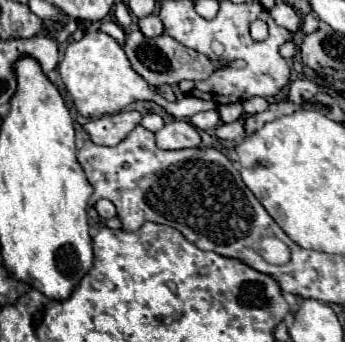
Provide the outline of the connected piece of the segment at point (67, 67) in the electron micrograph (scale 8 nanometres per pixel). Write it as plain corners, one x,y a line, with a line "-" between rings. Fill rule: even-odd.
87,29
79,41
69,43
57,69
59,69
59,75
61,75
69,95
73,97
75,109
87,119
119,113
135,101
155,101
175,119
189,119
199,111
217,109
215,103
203,101
203,99
193,97
193,95
183,95
181,99
177,99
173,103
163,99
153,87
147,85
147,81
139,73
133,71
123,47
113,37
109,37
101,31
89,31

